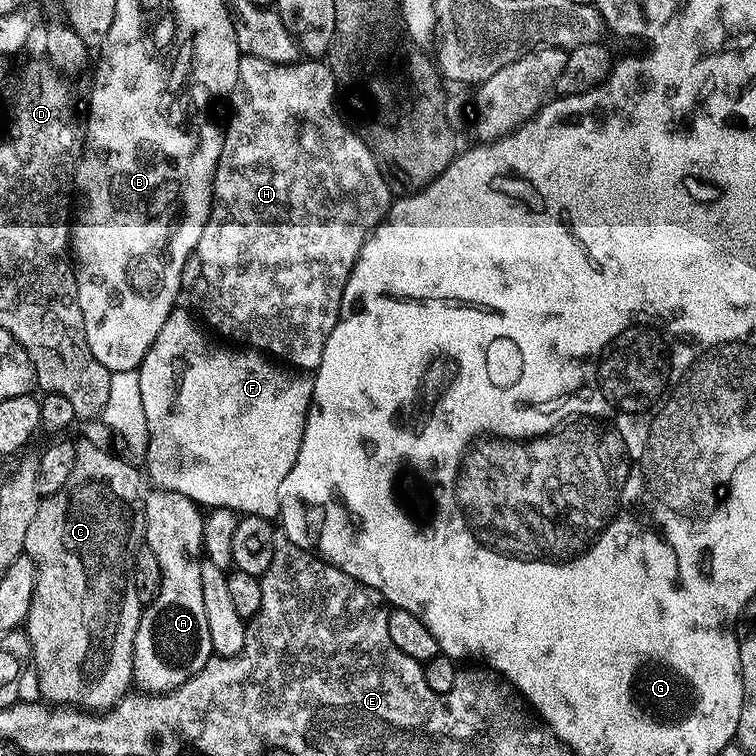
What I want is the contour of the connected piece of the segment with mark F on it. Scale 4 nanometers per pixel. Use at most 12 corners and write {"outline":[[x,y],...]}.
{"outline":[[173,308],[138,369],[157,488],[275,521],[313,377]]}

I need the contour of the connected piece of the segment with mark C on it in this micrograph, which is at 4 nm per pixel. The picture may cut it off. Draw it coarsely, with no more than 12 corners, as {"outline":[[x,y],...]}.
{"outline":[[83,438],[24,543],[52,706],[133,687],[142,472]]}

